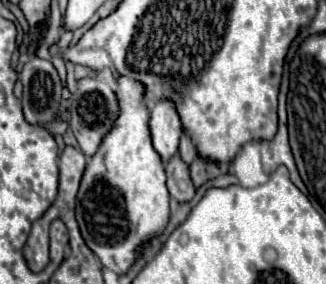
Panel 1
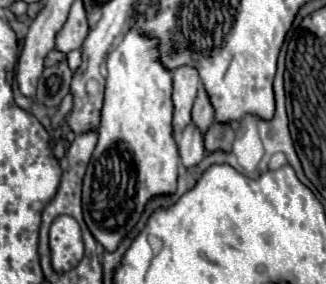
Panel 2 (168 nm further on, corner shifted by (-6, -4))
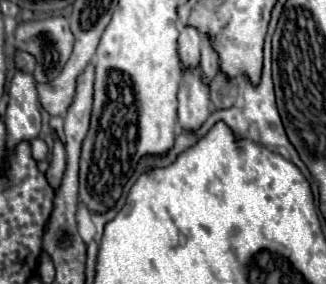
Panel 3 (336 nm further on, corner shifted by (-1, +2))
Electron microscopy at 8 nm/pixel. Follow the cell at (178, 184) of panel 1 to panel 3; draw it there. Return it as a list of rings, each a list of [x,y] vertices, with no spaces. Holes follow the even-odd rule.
[[[199,68],[185,70],[183,82],[179,86],[179,128],[199,130],[209,114],[209,86],[201,82]]]

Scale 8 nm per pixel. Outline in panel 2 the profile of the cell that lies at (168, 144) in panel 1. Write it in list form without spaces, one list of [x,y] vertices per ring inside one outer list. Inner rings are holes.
[[[194,66],[174,68],[174,134],[182,132],[182,124],[190,124],[190,110],[200,86],[200,76]]]

